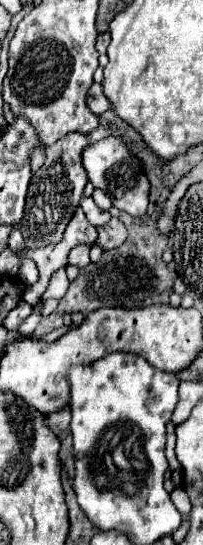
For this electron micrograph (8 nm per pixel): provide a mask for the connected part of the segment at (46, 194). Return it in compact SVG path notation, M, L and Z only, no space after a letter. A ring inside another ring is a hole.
M70 133L58 139L54 145L46 147L46 161L44 165L32 175L28 195L26 195L26 209L22 217L22 237L28 249L54 245L62 239L68 221L72 219L80 199L86 179L86 169L82 167L82 149L88 145L88 137L82 133Z

